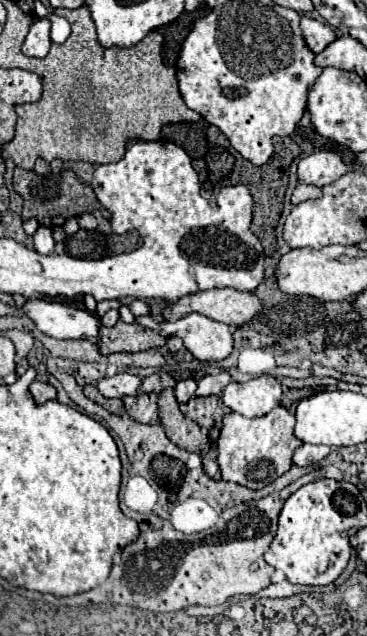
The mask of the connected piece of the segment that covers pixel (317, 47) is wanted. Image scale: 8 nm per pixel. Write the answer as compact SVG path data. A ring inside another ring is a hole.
M302 17L300 29L302 29L302 35L304 35L308 49L314 53L324 51L324 47L336 39L336 31L330 25L324 25L312 17Z

